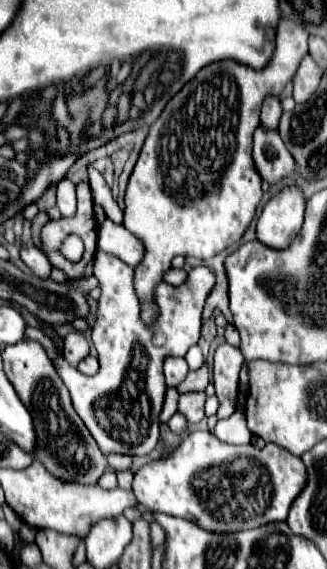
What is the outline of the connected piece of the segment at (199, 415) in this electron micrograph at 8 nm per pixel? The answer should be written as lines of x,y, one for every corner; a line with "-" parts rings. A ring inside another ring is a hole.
204,392
182,394
178,402
178,410
188,418
190,424
196,424
204,418
204,400
206,400

